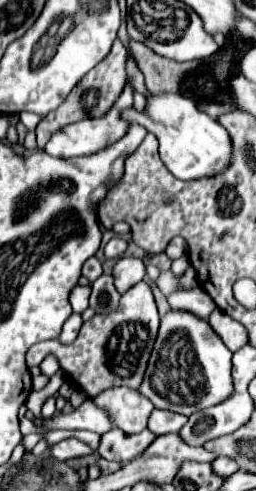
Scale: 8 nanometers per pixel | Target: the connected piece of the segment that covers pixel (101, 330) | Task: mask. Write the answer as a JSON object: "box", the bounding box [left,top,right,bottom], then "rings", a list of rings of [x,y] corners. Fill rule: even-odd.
{"box":[26,281,160,397],"rings":[[[140,281],[122,295],[118,313],[110,313],[108,317],[94,315],[90,321],[82,325],[78,339],[72,345],[62,345],[58,339],[32,345],[26,353],[26,363],[42,363],[46,355],[50,353],[56,355],[60,367],[66,371],[66,377],[76,385],[84,387],[90,397],[94,397],[94,393],[118,385],[138,389],[144,379],[146,365],[158,337],[158,327],[160,317],[152,289],[146,281]]]}

